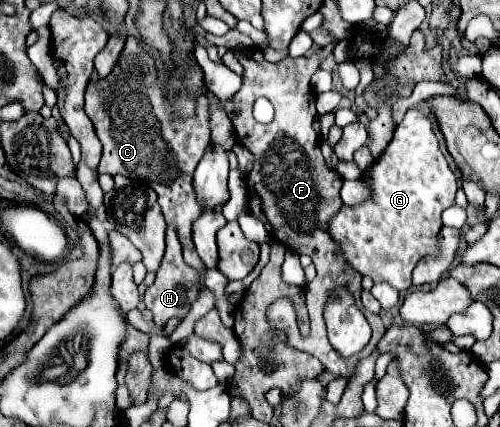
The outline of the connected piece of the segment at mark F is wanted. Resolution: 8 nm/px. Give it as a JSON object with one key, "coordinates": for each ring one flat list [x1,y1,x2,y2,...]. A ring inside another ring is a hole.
{"coordinates":[[329,45,325,49,319,49,311,57,289,57,278,63,271,63,263,59,261,49,241,49,235,51,237,59,243,67,243,87,229,99,219,101,215,95,209,95,209,101,217,101,225,113,231,117,231,123,235,127,237,141,247,147,253,157,253,169,245,175,247,191,249,191,249,211,255,215,255,209,259,211,265,229,269,235,283,243,287,249,293,249,295,253,305,253,313,259,313,265,317,269,317,277,307,283,307,307,309,307,309,319,311,319,311,333,303,337,297,327,285,327,281,319,271,323,277,329,283,329,289,337,289,345,297,347,299,351,307,351,315,355,319,361,327,361,325,371,333,373,335,379,345,377,347,381,355,375,355,356,350,359,339,357,339,353,331,347,325,331,325,319,323,311,331,295,345,287,355,300,356,306,366,316,372,329,369,343,360,352,360,360,369,356,376,348,377,343,385,333,385,326,379,315,365,310,362,305,361,275,349,267,349,263,343,259,343,253,339,253,339,245,335,245,335,239,327,233,327,223,331,221,331,215,339,211,341,197,339,189,343,179,331,171,325,165,321,147,319,147,319,135,313,129,313,123,317,119,315,109,315,93,311,91,311,75,319,69,321,61,333,51,335,45],[257,97,267,97,275,107,275,119,269,125,261,125,253,119,253,103]]}

